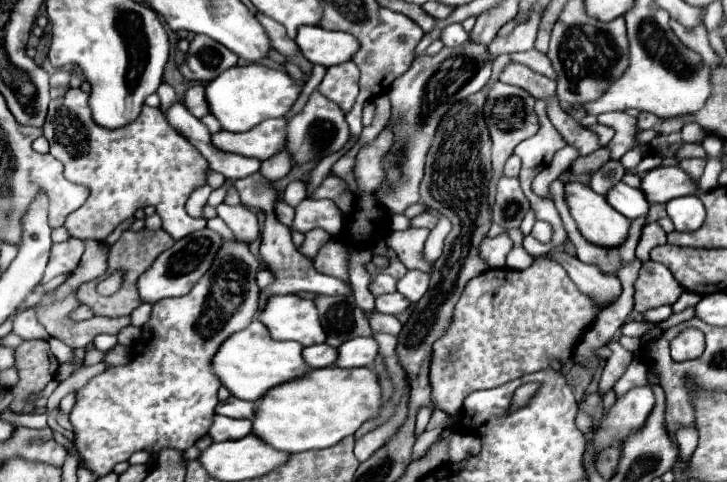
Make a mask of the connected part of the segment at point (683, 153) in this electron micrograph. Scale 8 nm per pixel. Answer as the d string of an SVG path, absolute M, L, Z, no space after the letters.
M684 144L684 146L680 146L680 150L678 150L678 160L682 160L682 158L692 158L692 156L706 158L704 148L702 148L700 144Z

